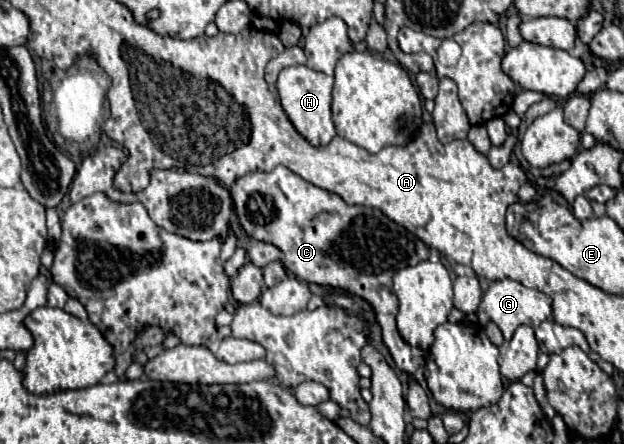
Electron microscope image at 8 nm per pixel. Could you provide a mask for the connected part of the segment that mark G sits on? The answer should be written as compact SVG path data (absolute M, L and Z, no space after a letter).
M508 278L498 280L498 282L494 282L494 286L490 286L486 290L478 308L478 318L480 318L480 324L486 324L488 320L496 322L504 334L504 340L510 340L518 326L526 324L526 326L536 328L540 322L552 318L552 298L540 290L526 288L526 286L522 286L514 280L508 280Z

